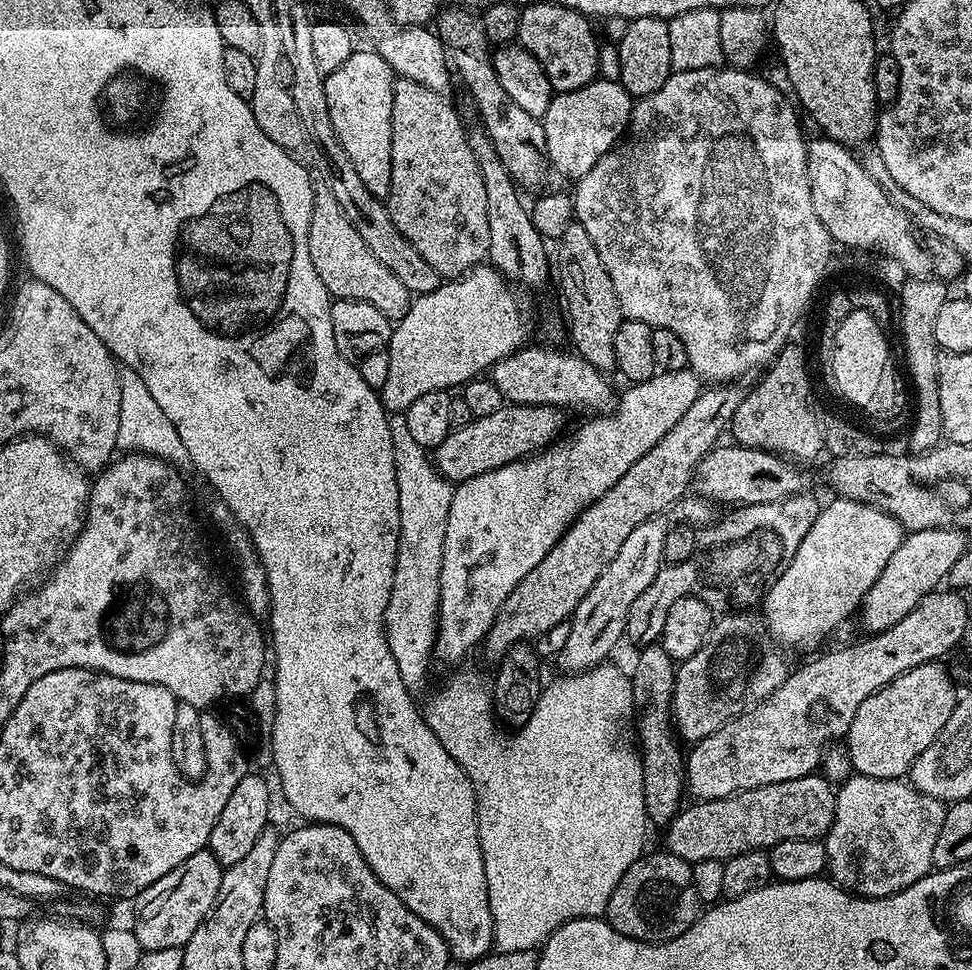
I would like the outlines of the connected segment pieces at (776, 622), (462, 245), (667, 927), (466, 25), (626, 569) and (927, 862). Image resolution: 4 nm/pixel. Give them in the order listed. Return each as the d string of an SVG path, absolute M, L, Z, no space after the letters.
M832 498L829 504L825 503L814 526L810 526L806 538L802 538L802 546L798 546L794 558L790 558L790 566L786 566L782 578L778 578L774 586L770 586L763 598L762 619L773 637L785 647L788 645L819 649L819 644L848 614L855 613L864 603L865 594L878 580L878 574L886 570L886 562L890 562L894 550L898 550L905 535L905 529L900 527L900 523L893 516L886 514L881 508L875 508L873 504L843 498Z
M397 79L393 83L392 89L394 90L392 141L390 142L390 158L392 159L390 182L392 185L386 197L388 213L394 222L394 226L398 226L398 230L406 238L406 242L410 242L410 246L414 246L414 250L418 250L418 254L422 254L422 258L426 258L426 262L430 262L430 266L434 266L434 270L438 270L440 277L459 278L466 275L471 268L476 268L479 264L483 264L488 260L490 214L486 214L486 182L482 182L482 170L478 170L478 162L470 150L466 127L464 128L463 122L460 121L459 114L452 109L452 104L447 100L449 98L447 95L430 90L422 82L414 82L413 80Z
M661 850L653 856L641 856L626 874L622 874L618 886L614 886L614 894L610 894L606 919L614 930L630 938L661 944L678 938L678 934L686 931L701 911L702 902L692 881L692 864Z
M448 6L439 13L434 28L444 44L444 51L448 53L451 67L459 81L461 78L468 87L468 92L476 103L476 112L484 123L481 124L483 131L487 132L494 142L494 150L498 150L498 158L502 158L502 166L506 166L512 181L524 190L540 187L543 189L543 184L547 182L548 176L550 177L544 125L537 117L521 110L506 95L506 90L502 90L502 82L498 82L498 74L494 74L493 49L480 16L467 8Z
M653 518L638 526L625 542L622 542L622 547L611 560L610 566L594 582L594 586L590 586L586 598L582 598L582 602L578 602L578 606L572 611L570 638L566 638L566 646L562 646L562 650L554 657L554 664L561 668L559 670L561 673L585 672L588 668L595 668L596 665L605 663L611 657L608 655L615 650L616 643L620 639L622 641L625 639L628 630L628 611L630 606L634 606L634 598L638 598L638 594L642 594L642 590L650 586L663 567L667 529L667 523L664 524L661 519Z
M859 774L849 776L835 793L833 822L822 840L832 883L857 896L889 896L933 871L934 842L942 830L945 801L922 794L904 778L887 780Z

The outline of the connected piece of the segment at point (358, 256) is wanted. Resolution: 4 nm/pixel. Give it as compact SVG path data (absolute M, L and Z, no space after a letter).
M323 183L315 185L312 194L312 213L310 214L310 262L314 262L314 270L318 270L318 278L322 278L322 286L326 286L329 297L338 300L357 300L358 302L370 302L389 320L395 322L406 314L406 310L412 305L414 299L412 293L370 254L366 242L358 238L358 230L350 226L350 218L338 206L334 194Z

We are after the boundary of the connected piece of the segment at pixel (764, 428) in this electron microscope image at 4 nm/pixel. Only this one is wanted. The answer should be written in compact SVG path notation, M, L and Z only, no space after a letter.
M789 342L767 365L764 374L753 388L745 391L742 406L734 410L730 425L731 439L742 448L760 448L764 452L785 454L790 458L823 453L825 421L820 420L820 412L816 409L807 354L795 342Z

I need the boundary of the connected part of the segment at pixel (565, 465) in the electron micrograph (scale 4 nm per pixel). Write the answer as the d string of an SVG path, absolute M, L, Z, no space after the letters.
M689 367L673 372L657 371L656 375L651 376L646 382L632 384L628 386L624 393L621 391L618 396L618 403L611 412L596 414L585 419L588 421L565 444L555 443L553 446L527 458L515 460L506 466L498 466L486 474L478 474L469 480L459 481L453 487L452 497L450 498L450 514L446 518L444 545L442 546L440 614L436 621L436 646L434 649L434 656L437 661L440 659L445 660L448 664L456 664L475 644L477 647L483 641L490 630L490 626L494 626L494 618L498 618L498 610L502 610L502 602L506 602L506 598L510 598L514 586L518 586L518 582L522 582L522 578L526 578L526 574L530 574L530 570L534 570L534 566L538 566L538 562L542 562L542 558L546 558L546 554L550 554L552 547L563 538L564 531L571 526L584 509L590 507L598 498L602 498L602 494L606 494L606 490L610 490L610 486L614 486L614 482L618 482L618 478L622 478L622 474L626 474L626 470L630 470L630 466L634 466L634 462L638 462L638 458L642 458L642 454L646 454L646 450L653 448L663 438L666 430L678 426L678 418L682 418L682 414L686 414L686 410L690 410L690 406L694 406L700 391L702 391L701 377L697 376Z

